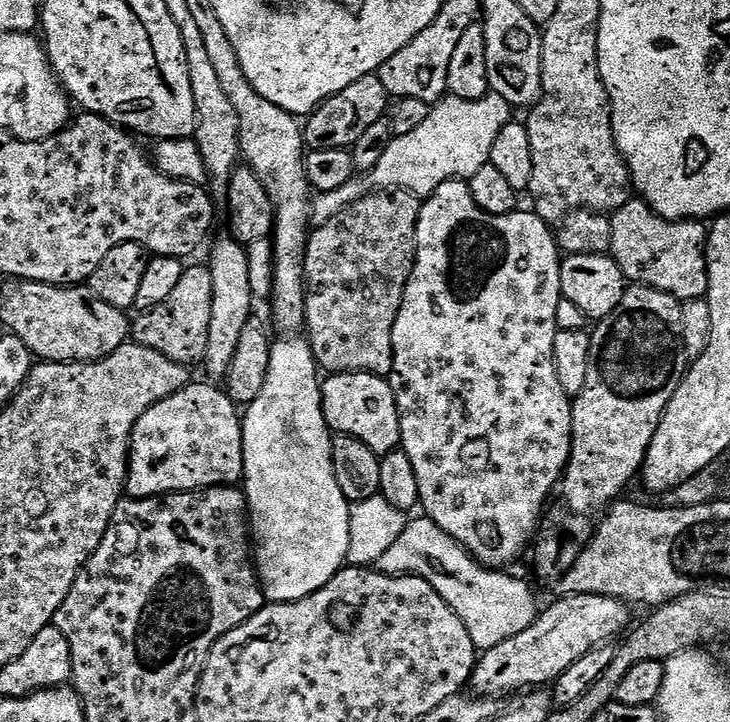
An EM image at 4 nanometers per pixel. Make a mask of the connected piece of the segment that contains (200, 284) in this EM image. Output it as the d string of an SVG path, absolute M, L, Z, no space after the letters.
M206 266L200 268L185 267L182 279L174 291L158 306L141 311L137 320L133 319L130 324L130 336L135 343L146 346L150 350L158 350L158 354L166 354L179 364L195 365L194 362L203 361L206 354L206 338L210 334L210 306L214 302L214 280L210 278L210 270Z

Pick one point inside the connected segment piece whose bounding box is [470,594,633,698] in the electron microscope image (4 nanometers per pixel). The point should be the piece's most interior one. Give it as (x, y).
(573, 625)

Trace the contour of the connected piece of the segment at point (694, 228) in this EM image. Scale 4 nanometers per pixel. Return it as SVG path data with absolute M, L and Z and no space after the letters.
M633 198L616 212L611 213L614 242L610 253L616 265L622 270L625 281L633 285L644 284L654 290L662 290L681 302L686 300L703 300L708 295L708 245L709 229L699 220L665 220L657 216L644 200Z

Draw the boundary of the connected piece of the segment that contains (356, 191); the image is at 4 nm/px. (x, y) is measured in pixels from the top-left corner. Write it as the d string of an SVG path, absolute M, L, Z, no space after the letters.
M493 92L480 100L463 100L449 95L429 107L428 117L422 126L410 130L410 134L395 136L374 170L366 175L353 176L346 186L338 190L319 193L312 202L313 221L317 225L326 223L334 218L334 214L342 214L344 208L367 196L370 190L399 190L427 198L431 192L438 190L438 186L442 186L442 182L468 180L478 174L482 166L490 163L490 150L502 126L511 120L516 125L527 125L529 111L529 107L513 108L506 98Z

